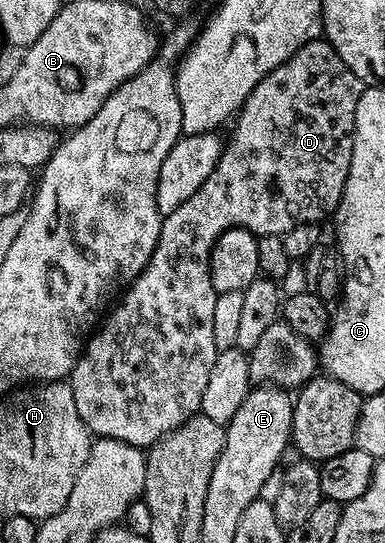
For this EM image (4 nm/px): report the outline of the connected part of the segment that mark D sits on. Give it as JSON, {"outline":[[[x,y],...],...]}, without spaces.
{"outline":[[[324,37],[312,39],[310,43],[303,45],[287,61],[283,61],[283,65],[271,69],[271,73],[267,73],[267,77],[263,77],[263,81],[259,81],[259,85],[255,85],[255,89],[251,89],[247,101],[232,120],[233,132],[230,133],[229,139],[227,135],[224,140],[219,161],[215,165],[215,169],[211,169],[211,177],[207,177],[207,181],[203,181],[203,185],[199,185],[199,193],[195,193],[195,197],[191,197],[191,201],[183,201],[183,205],[179,205],[179,209],[175,209],[175,213],[162,218],[159,241],[155,245],[155,253],[151,253],[152,261],[141,270],[141,276],[133,280],[124,294],[120,296],[121,304],[117,308],[114,306],[104,316],[100,326],[92,332],[91,338],[85,344],[85,350],[77,359],[77,364],[73,366],[73,372],[67,376],[69,388],[75,393],[75,409],[79,409],[79,417],[83,417],[90,433],[102,439],[114,439],[123,441],[132,447],[148,449],[167,433],[171,433],[176,427],[189,420],[191,416],[200,412],[203,393],[207,390],[207,381],[211,374],[211,365],[215,365],[215,357],[218,353],[215,337],[211,333],[213,310],[215,310],[218,293],[211,285],[211,273],[209,272],[209,254],[215,241],[224,231],[229,231],[232,227],[242,227],[258,237],[263,235],[282,236],[291,229],[295,229],[295,225],[320,224],[321,219],[327,218],[328,215],[330,218],[336,212],[339,201],[343,197],[343,185],[347,185],[347,173],[351,169],[355,105],[359,105],[362,90],[361,79],[355,77],[355,73],[351,73],[351,69],[347,69],[343,57],[339,57],[339,53],[335,53],[333,46]]]}

